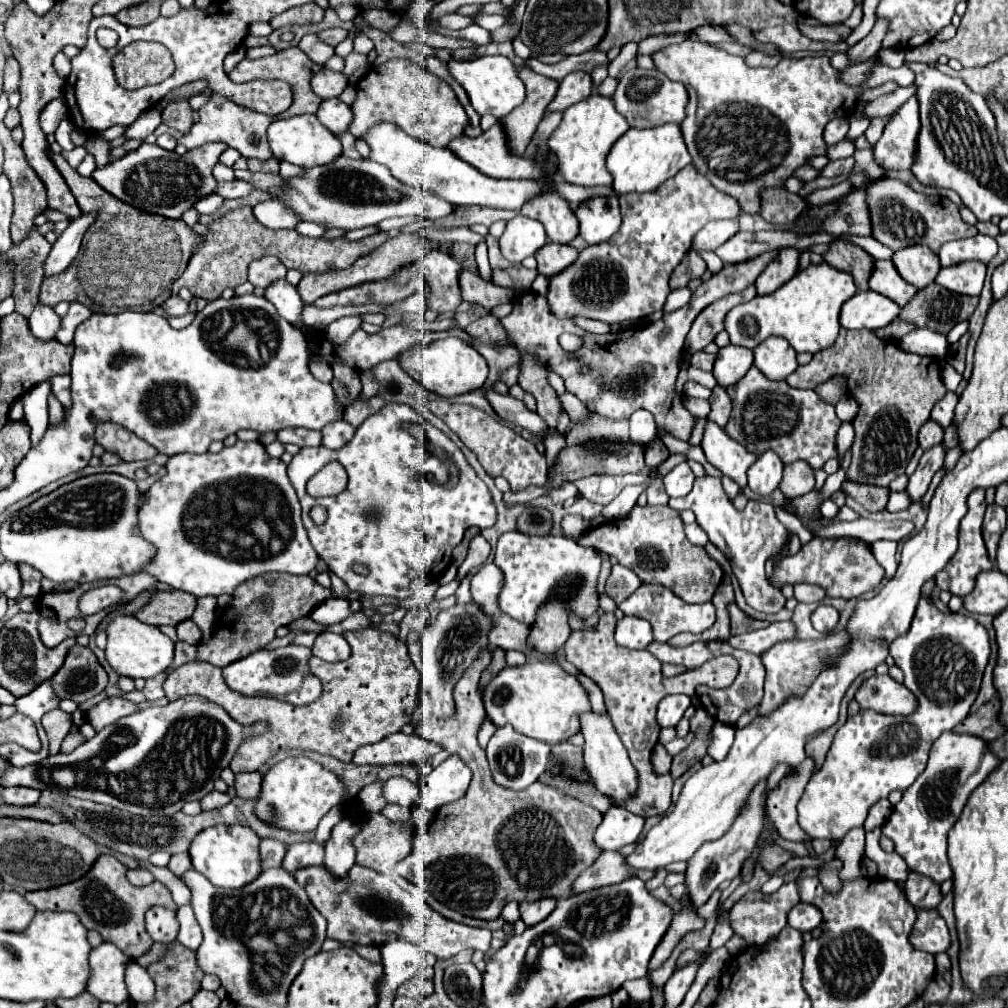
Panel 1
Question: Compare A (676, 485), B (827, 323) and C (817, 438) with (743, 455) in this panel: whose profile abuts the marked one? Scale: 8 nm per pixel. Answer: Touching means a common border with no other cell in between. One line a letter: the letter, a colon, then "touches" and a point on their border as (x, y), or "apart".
A: apart
B: apart
C: touches (739, 442)

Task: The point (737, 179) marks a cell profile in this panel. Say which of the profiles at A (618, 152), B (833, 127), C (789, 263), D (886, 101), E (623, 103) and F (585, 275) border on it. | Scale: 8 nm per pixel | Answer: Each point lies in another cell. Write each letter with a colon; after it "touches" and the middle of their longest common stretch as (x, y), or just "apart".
A: touches (685, 144)
B: touches (823, 130)
C: apart
D: touches (906, 86)
E: touches (682, 84)
F: touches (717, 188)

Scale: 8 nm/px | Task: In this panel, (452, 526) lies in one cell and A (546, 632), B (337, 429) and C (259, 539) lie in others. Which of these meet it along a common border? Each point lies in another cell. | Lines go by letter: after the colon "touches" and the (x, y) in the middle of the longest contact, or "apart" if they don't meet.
A: apart
B: touches (341, 446)
C: touches (301, 512)

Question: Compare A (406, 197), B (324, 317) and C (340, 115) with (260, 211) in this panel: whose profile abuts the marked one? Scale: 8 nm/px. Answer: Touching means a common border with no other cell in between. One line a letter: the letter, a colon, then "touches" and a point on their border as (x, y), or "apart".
A: touches (289, 209)
B: apart
C: apart

